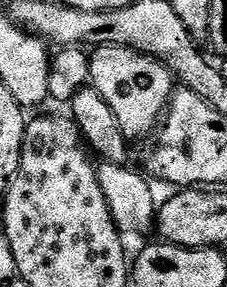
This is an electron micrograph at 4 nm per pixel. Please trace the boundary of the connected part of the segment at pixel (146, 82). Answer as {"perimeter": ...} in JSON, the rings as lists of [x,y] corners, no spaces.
{"perimeter":[[[101,46],[91,54],[90,85],[101,92],[101,100],[113,108],[117,124],[129,140],[143,138],[154,131],[164,117],[173,93],[173,75],[155,58],[128,46]]]}

